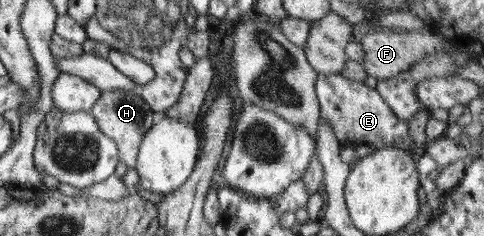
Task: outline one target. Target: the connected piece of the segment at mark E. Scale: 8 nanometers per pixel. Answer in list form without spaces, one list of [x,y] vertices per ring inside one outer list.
[[[318,75],[315,85],[320,104],[321,119],[332,124],[333,132],[341,145],[370,145],[372,148],[395,147],[411,151],[412,138],[408,133],[408,121],[399,118],[387,101],[372,86],[345,78],[342,75]]]

